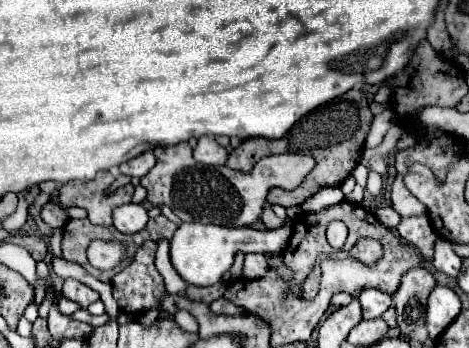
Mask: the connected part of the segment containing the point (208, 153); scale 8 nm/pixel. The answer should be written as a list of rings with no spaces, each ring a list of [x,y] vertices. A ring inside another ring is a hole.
[[[200,137],[194,149],[194,159],[202,165],[224,165],[226,163],[226,149],[220,147],[212,137]]]

